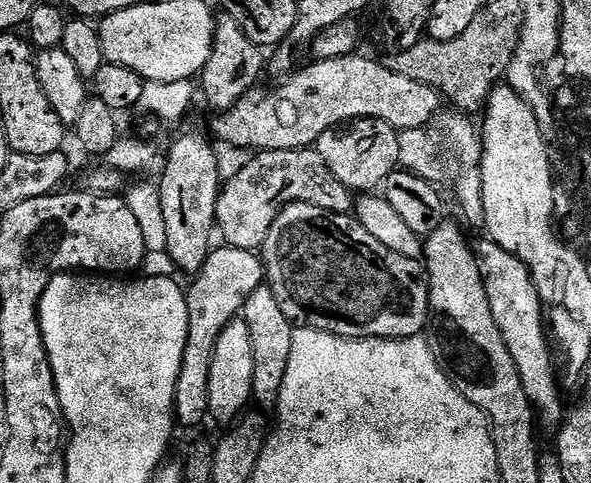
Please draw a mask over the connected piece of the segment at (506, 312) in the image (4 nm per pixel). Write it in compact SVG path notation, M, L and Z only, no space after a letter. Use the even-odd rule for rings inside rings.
M483 240L477 243L476 257L484 288L488 292L488 306L492 308L492 320L512 352L512 360L520 372L524 392L530 405L534 407L537 417L546 426L561 427L564 421L562 394L558 391L560 374L554 371L554 354L551 339L548 337L548 323L544 317L544 307L534 287L530 270L516 256L504 252L500 244ZM550 346L551 350L550 351ZM554 353L554 354L553 354Z

